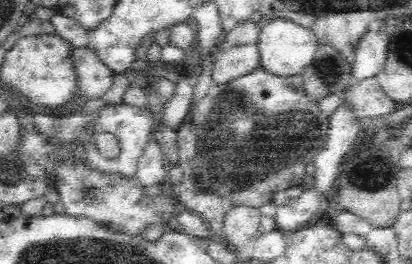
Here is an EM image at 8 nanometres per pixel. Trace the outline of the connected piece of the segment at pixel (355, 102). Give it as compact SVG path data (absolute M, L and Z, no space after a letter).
M377 77L354 81L346 95L351 100L352 109L361 118L376 118L396 111L395 103L381 91Z

